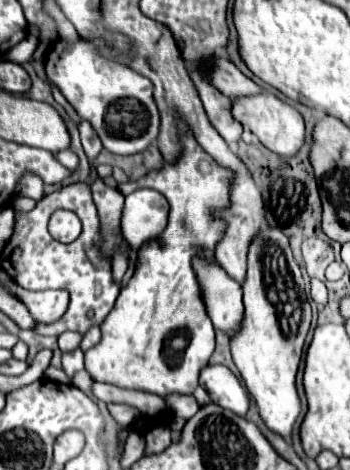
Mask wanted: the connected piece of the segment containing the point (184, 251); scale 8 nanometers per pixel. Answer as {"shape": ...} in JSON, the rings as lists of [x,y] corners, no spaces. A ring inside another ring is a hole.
{"shape":[[[185,120],[177,122],[177,136],[181,142],[181,154],[175,162],[163,162],[163,168],[147,172],[143,178],[121,184],[119,190],[127,196],[139,188],[153,188],[161,192],[171,210],[169,210],[169,222],[165,230],[145,242],[139,250],[137,268],[131,276],[131,280],[121,290],[113,312],[105,318],[101,324],[101,342],[85,352],[85,370],[93,376],[97,382],[115,384],[121,388],[133,388],[133,390],[145,390],[159,396],[167,396],[173,392],[179,394],[193,394],[195,386],[199,384],[199,372],[209,366],[209,358],[215,350],[215,330],[211,324],[211,318],[207,316],[207,308],[203,302],[203,290],[199,284],[199,278],[193,270],[193,258],[203,256],[207,260],[215,258],[217,244],[225,236],[227,222],[221,214],[231,206],[231,182],[235,178],[235,172],[217,164],[195,140],[189,124]]]}

